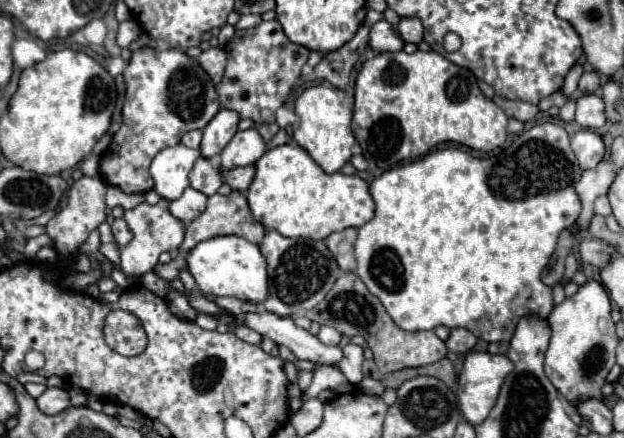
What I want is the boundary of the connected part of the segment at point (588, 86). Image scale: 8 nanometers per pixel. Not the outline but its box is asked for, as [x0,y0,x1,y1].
[579,71,601,93]

